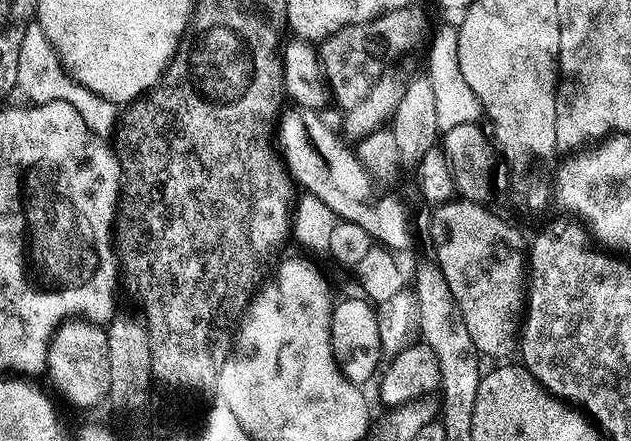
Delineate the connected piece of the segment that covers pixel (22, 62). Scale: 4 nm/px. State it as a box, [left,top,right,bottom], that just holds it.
[17,22,117,138]

